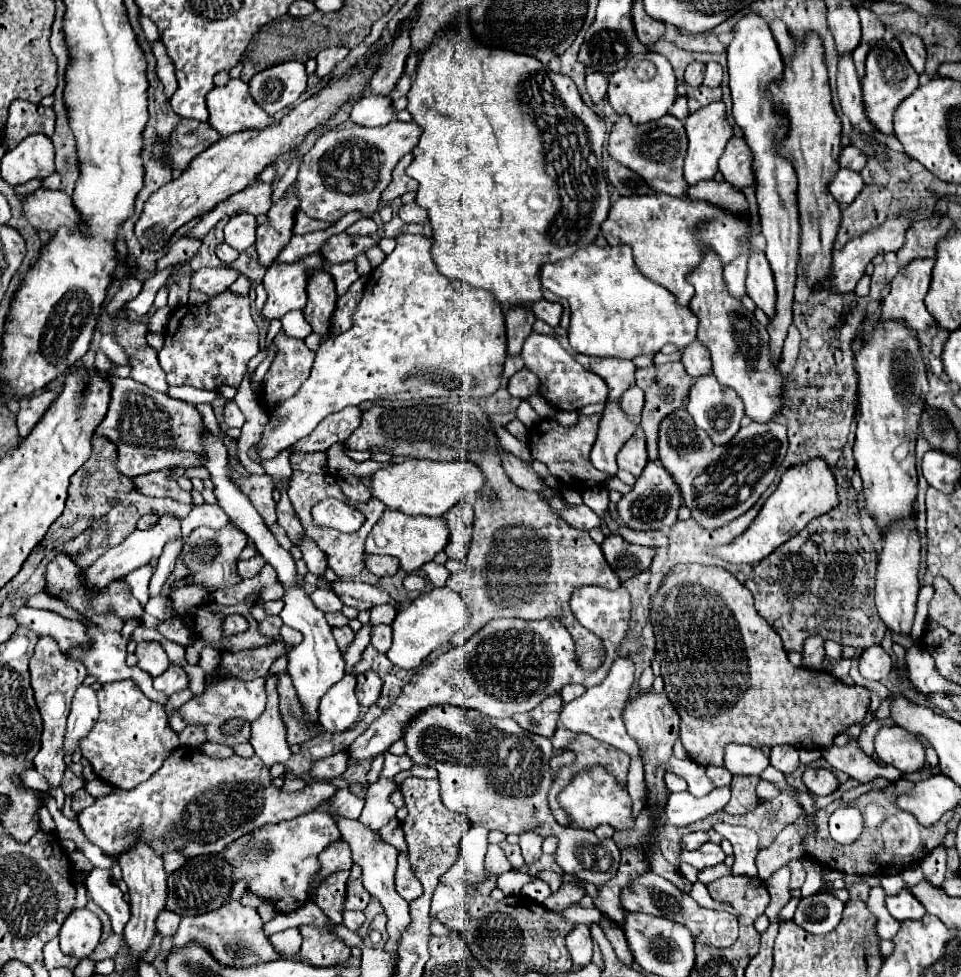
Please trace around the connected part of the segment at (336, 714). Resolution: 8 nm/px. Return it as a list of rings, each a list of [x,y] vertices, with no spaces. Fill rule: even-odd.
[[[345,674],[337,684],[333,684],[319,704],[319,722],[327,732],[341,732],[351,728],[359,716],[359,702],[355,696],[357,678]]]

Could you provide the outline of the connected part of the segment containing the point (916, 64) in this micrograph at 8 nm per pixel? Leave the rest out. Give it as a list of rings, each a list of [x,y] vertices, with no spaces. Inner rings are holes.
[[[901,34],[901,36],[897,36],[897,40],[901,42],[909,64],[915,68],[917,74],[921,74],[923,66],[925,66],[925,44],[921,42],[921,38],[911,36],[911,34]]]

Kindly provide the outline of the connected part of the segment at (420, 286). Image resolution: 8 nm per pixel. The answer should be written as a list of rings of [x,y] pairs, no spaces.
[[[401,234],[397,236],[397,246],[395,250],[385,258],[385,262],[381,266],[377,266],[367,284],[365,284],[365,292],[363,292],[363,298],[353,314],[353,326],[351,330],[347,332],[341,332],[337,336],[333,336],[331,340],[325,340],[321,342],[319,350],[317,350],[317,356],[315,356],[315,362],[313,362],[313,370],[311,370],[311,376],[303,382],[301,390],[297,396],[289,398],[289,402],[283,402],[279,408],[277,408],[277,414],[271,414],[269,416],[269,422],[267,422],[267,428],[263,432],[263,438],[257,446],[261,446],[261,456],[263,458],[273,458],[275,454],[279,454],[281,450],[285,448],[291,448],[297,440],[305,438],[307,434],[311,434],[317,424],[327,418],[329,414],[333,412],[339,412],[347,406],[357,406],[361,402],[367,402],[367,400],[411,400],[411,398],[435,398],[435,396],[451,396],[451,398],[483,398],[483,396],[489,396],[493,394],[497,388],[499,388],[499,382],[501,382],[501,372],[503,372],[503,362],[507,358],[505,354],[505,314],[501,312],[501,308],[497,308],[497,302],[493,302],[493,296],[481,288],[471,288],[467,286],[465,282],[461,280],[449,280],[445,278],[435,262],[431,260],[431,238],[425,238],[425,236],[413,236],[413,234]]]

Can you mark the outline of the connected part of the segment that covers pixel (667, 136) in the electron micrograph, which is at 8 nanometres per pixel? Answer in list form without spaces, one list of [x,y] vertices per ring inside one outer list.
[[[621,114],[619,120],[611,128],[609,144],[607,144],[609,156],[615,162],[619,162],[619,164],[631,168],[633,172],[637,172],[639,176],[643,176],[651,190],[665,192],[665,194],[679,196],[679,198],[687,196],[687,186],[685,186],[685,180],[681,178],[685,150],[687,150],[685,128],[677,118],[673,118],[669,114],[665,114],[663,118],[659,118],[655,122],[647,122],[647,124],[633,124],[631,118]]]

